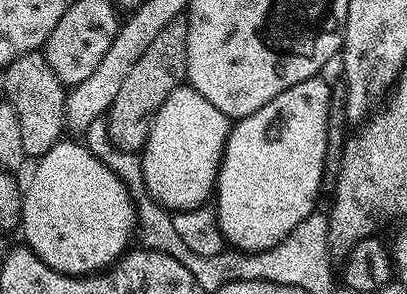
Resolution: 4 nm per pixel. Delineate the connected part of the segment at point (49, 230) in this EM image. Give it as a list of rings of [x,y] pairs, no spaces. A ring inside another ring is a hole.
[[[63,139],[44,156],[37,158],[34,169],[34,174],[30,177],[30,186],[27,184],[24,189],[24,196],[22,198],[22,220],[20,222],[20,233],[23,233],[25,244],[30,246],[40,260],[48,267],[52,267],[58,273],[67,273],[69,277],[84,277],[91,273],[101,273],[102,270],[110,268],[123,253],[127,252],[128,246],[131,244],[132,238],[136,233],[136,210],[134,208],[134,200],[130,197],[130,192],[126,184],[109,169],[107,165],[96,155],[92,155],[90,150],[86,148],[85,144],[79,143],[69,139]]]

